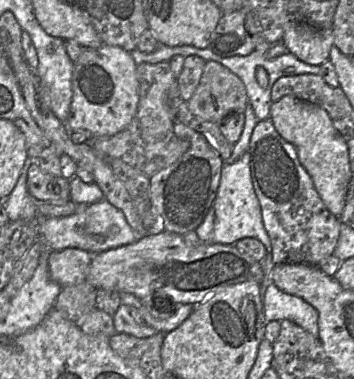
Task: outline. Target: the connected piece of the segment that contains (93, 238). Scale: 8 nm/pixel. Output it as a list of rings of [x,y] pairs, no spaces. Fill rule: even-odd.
[[[105,199],[86,205],[70,216],[39,217],[39,225],[39,240],[50,251],[77,248],[88,252],[103,252],[137,240],[137,234],[127,223],[123,212]]]

